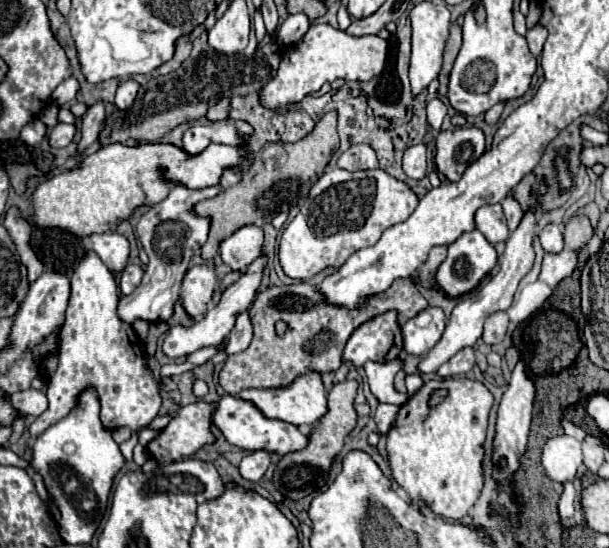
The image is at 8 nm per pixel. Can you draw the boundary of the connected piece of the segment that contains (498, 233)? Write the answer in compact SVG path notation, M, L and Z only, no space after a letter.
M489 204L489 206L481 206L475 214L475 224L477 230L491 242L505 242L509 236L507 230L507 222L505 222L505 214L501 210L501 204Z

